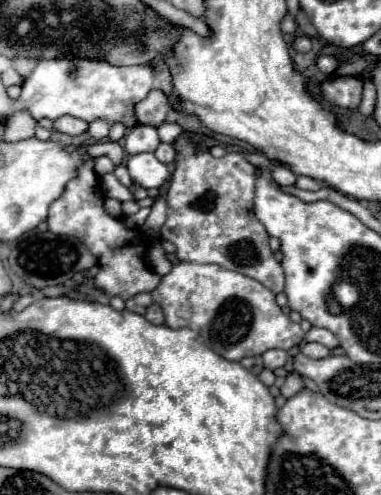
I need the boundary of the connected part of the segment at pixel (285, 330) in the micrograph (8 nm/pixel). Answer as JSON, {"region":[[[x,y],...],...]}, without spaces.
{"region":[[[177,262],[173,270],[163,276],[161,284],[151,292],[153,302],[163,308],[165,324],[169,328],[189,328],[203,336],[205,344],[221,354],[227,360],[241,360],[245,356],[259,356],[271,348],[291,350],[303,342],[305,332],[297,322],[293,322],[275,302],[275,294],[265,288],[261,282],[243,276],[239,272],[225,270],[215,264],[195,264],[195,262]]]}

